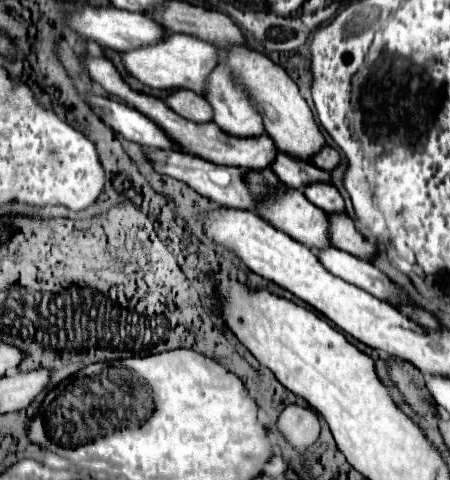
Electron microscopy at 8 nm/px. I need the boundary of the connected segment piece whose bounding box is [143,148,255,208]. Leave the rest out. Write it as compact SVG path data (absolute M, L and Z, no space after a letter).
M143 148L143 154L151 160L153 168L161 174L167 174L175 180L185 182L189 188L193 188L197 194L227 206L227 208L255 208L255 204L251 204L251 196L247 196L247 186L243 184L243 170L239 168L229 168L229 166L217 166L211 164L207 160L201 158L191 158L189 154L183 154L179 150L153 150L153 148Z

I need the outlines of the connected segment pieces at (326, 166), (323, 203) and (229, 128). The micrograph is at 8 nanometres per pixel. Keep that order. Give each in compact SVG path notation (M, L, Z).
M323 146L313 158L311 162L317 166L317 168L323 168L323 170L333 170L337 164L339 164L339 152L333 150L331 146Z
M311 182L311 184L307 184L303 188L303 194L315 206L319 206L325 212L343 212L345 210L345 204L343 204L341 194L331 184L315 184L315 182Z
M225 66L209 74L203 98L213 108L213 122L221 132L235 138L253 138L265 132L259 112L247 102L247 96L237 88L235 78Z

